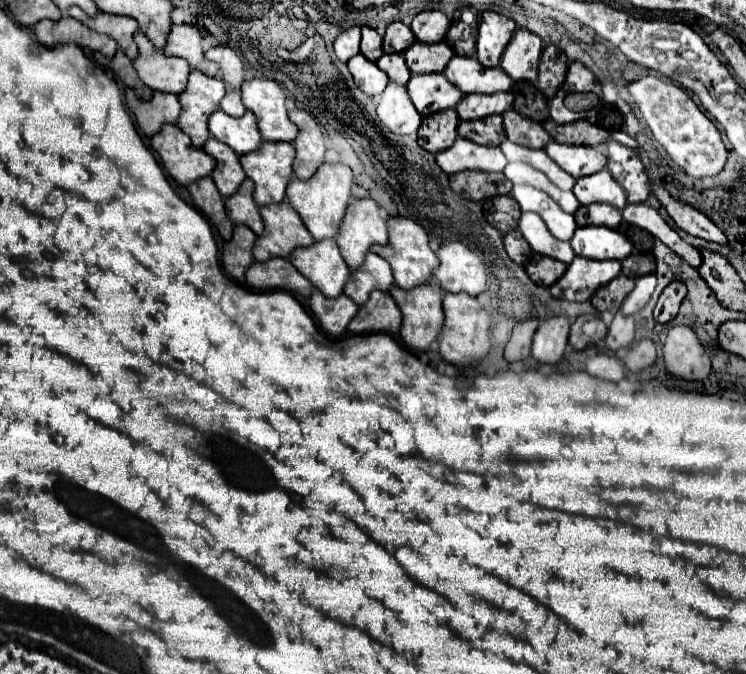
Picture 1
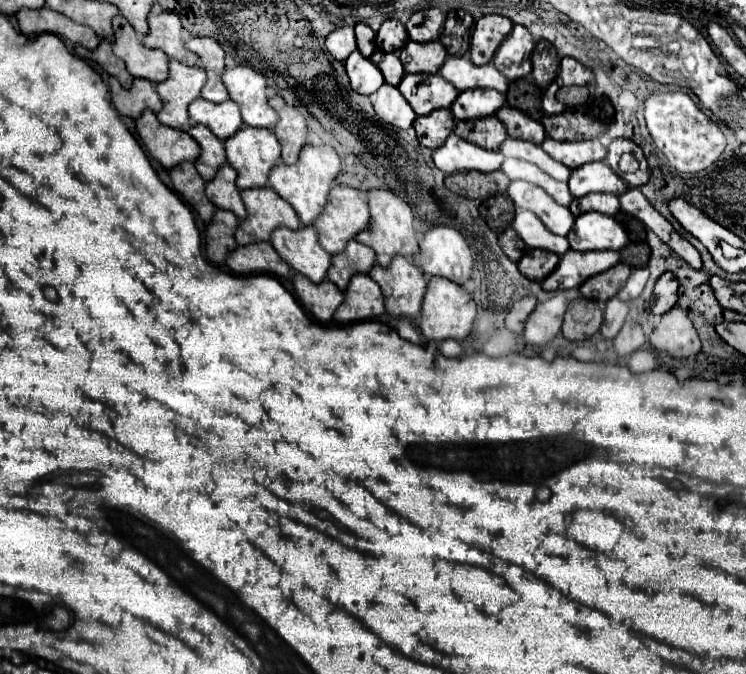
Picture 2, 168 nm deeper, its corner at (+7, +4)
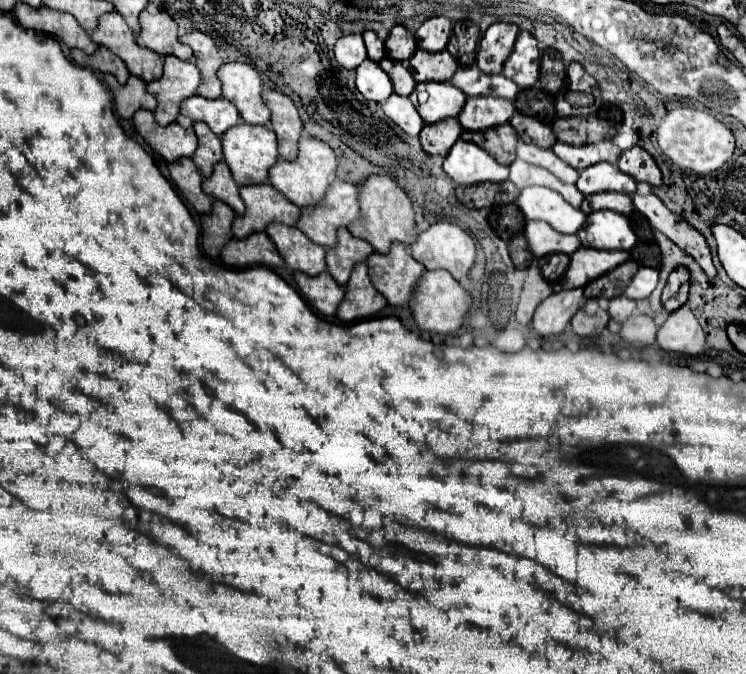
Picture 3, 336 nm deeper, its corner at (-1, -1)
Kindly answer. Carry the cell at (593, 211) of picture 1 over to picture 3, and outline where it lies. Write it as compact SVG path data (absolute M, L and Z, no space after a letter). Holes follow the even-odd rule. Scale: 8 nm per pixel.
M598 192L592 196L586 196L582 202L582 212L592 214L596 210L614 210L618 214L630 214L632 212L632 198L622 192Z

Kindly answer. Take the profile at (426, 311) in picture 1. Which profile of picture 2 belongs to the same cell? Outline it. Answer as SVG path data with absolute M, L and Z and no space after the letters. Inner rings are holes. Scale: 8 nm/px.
M394 257L390 267L372 269L370 277L380 285L386 299L386 313L394 319L416 321L420 317L420 305L428 277L408 259Z

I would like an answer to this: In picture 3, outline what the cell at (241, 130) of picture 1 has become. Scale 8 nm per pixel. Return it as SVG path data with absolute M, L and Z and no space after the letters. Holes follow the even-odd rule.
M192 96L184 100L184 106L180 106L180 114L188 116L190 120L202 120L206 122L214 134L222 136L230 126L240 122L240 114L232 102L226 98L218 100L206 100L202 96Z

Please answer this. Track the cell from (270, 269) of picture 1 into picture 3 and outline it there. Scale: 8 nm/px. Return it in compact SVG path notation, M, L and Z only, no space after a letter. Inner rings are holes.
M256 232L242 240L232 238L230 242L224 244L220 258L224 264L234 266L234 268L246 268L246 266L256 266L256 264L276 268L282 264L282 258L266 232Z

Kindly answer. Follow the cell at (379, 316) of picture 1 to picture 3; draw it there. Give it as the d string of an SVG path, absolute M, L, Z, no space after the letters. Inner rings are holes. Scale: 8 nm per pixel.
M358 262L350 280L344 286L344 302L340 302L336 316L342 322L358 322L378 314L386 306L386 298L372 286L368 266Z

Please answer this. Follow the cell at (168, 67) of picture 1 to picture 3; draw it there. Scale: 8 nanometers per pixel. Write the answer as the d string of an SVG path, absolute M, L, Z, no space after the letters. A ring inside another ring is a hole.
M118 12L102 14L96 30L90 32L90 38L120 56L132 76L138 76L144 82L152 82L162 76L162 56L138 46L134 32Z

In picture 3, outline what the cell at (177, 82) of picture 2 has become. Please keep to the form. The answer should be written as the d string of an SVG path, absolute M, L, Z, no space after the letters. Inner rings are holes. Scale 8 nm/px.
M176 56L164 58L164 72L158 80L146 84L146 90L154 94L158 106L154 110L154 118L160 126L168 126L176 120L180 102L194 96L200 84L200 70L196 64L188 60L180 60Z

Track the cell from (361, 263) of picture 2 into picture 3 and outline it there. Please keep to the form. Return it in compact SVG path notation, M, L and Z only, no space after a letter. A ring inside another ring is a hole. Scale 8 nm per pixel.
M346 228L338 232L338 242L336 246L326 250L326 264L328 272L336 282L342 286L348 282L348 276L354 268L354 264L366 260L372 254L372 246L360 238L354 238Z

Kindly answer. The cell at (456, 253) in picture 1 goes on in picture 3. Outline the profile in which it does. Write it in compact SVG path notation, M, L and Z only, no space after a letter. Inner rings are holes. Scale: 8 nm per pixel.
M434 222L428 230L420 232L414 246L412 258L426 266L426 270L448 270L456 280L468 276L476 246L474 238L452 222Z

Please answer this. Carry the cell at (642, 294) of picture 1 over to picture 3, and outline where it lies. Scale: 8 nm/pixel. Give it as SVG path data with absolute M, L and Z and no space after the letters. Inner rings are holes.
M642 266L632 282L628 284L628 288L624 290L624 294L632 300L642 300L642 298L648 298L652 294L652 290L656 288L656 282L658 282L658 270L654 268L648 268L648 266Z

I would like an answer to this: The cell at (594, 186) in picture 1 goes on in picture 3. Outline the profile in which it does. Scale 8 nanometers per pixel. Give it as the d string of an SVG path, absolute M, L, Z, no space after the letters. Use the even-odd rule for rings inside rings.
M600 162L582 170L576 186L582 194L596 194L596 192L634 194L636 192L636 180L624 174L622 170L618 170L616 164L608 164L608 162Z

